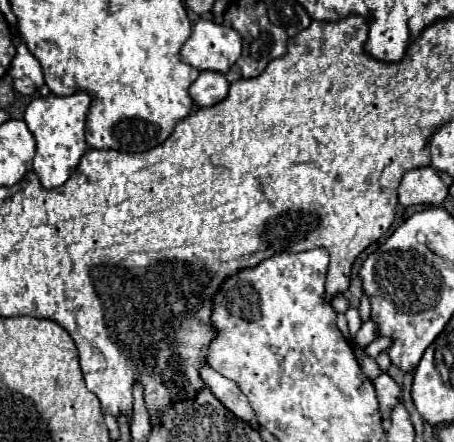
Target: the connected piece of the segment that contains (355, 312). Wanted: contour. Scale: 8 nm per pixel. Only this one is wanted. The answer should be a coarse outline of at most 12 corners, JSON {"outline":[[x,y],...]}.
{"outline":[[347,309],[349,341],[355,345],[355,335],[363,325],[359,309]]}

